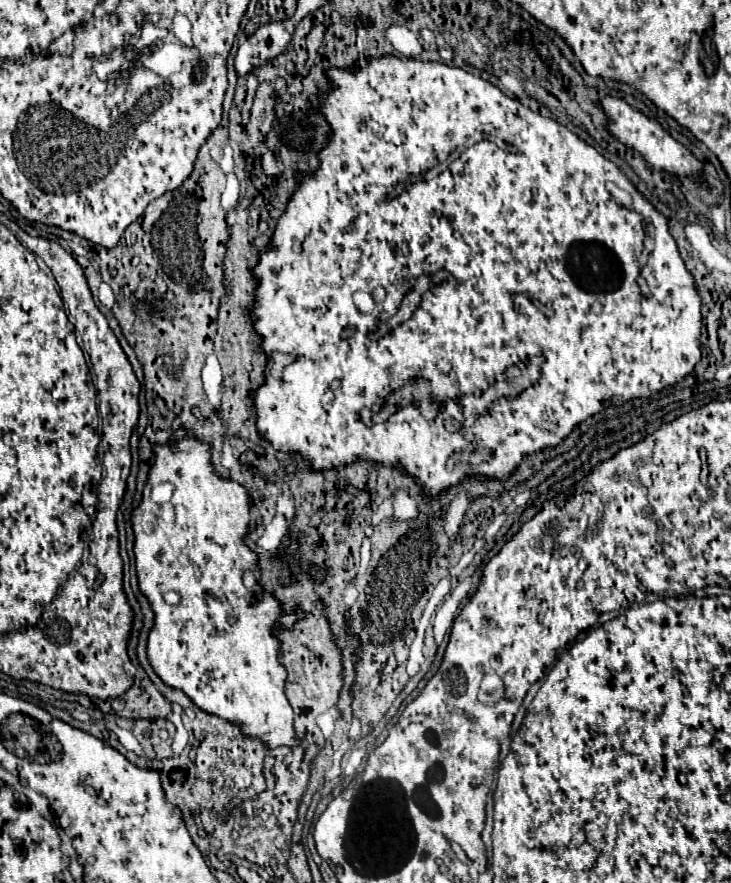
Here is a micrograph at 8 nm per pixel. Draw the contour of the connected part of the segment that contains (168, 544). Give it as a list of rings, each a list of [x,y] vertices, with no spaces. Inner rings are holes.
[[[186,431],[174,433],[172,445],[156,445],[154,453],[156,463],[150,469],[142,505],[132,515],[138,583],[156,613],[154,627],[148,635],[150,665],[166,685],[184,691],[200,709],[240,725],[246,735],[260,737],[268,743],[268,747],[296,745],[292,709],[284,695],[286,669],[278,663],[278,641],[272,635],[272,629],[276,621],[292,627],[302,613],[284,615],[280,611],[280,603],[262,593],[258,585],[254,589],[246,589],[242,585],[242,573],[256,567],[256,555],[242,543],[242,539],[250,517],[256,517],[258,511],[248,503],[248,493],[242,485],[214,475],[210,465],[210,447],[198,439],[188,439]],[[160,483],[174,485],[174,493],[168,503],[154,503],[150,499],[152,487]],[[168,591],[176,591],[180,595],[176,605],[168,605],[164,601],[164,593]]]

